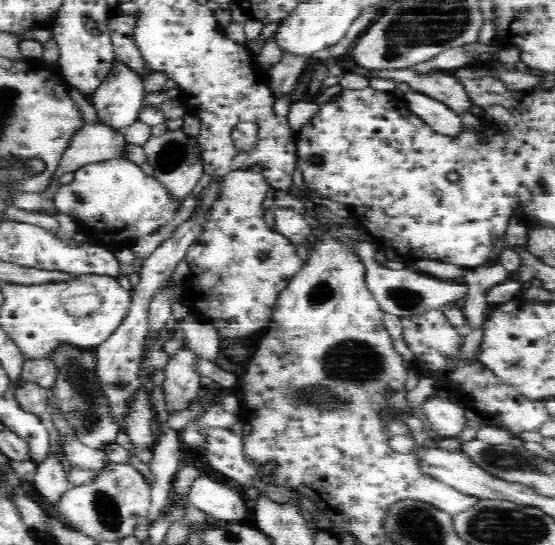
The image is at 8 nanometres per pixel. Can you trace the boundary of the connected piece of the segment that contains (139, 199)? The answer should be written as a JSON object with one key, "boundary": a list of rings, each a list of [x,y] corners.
{"boundary":[[[124,155],[77,169],[70,184],[58,184],[53,202],[56,211],[80,219],[78,231],[89,238],[89,246],[100,239],[112,252],[131,249],[139,238],[158,230],[175,214],[164,184]]]}

